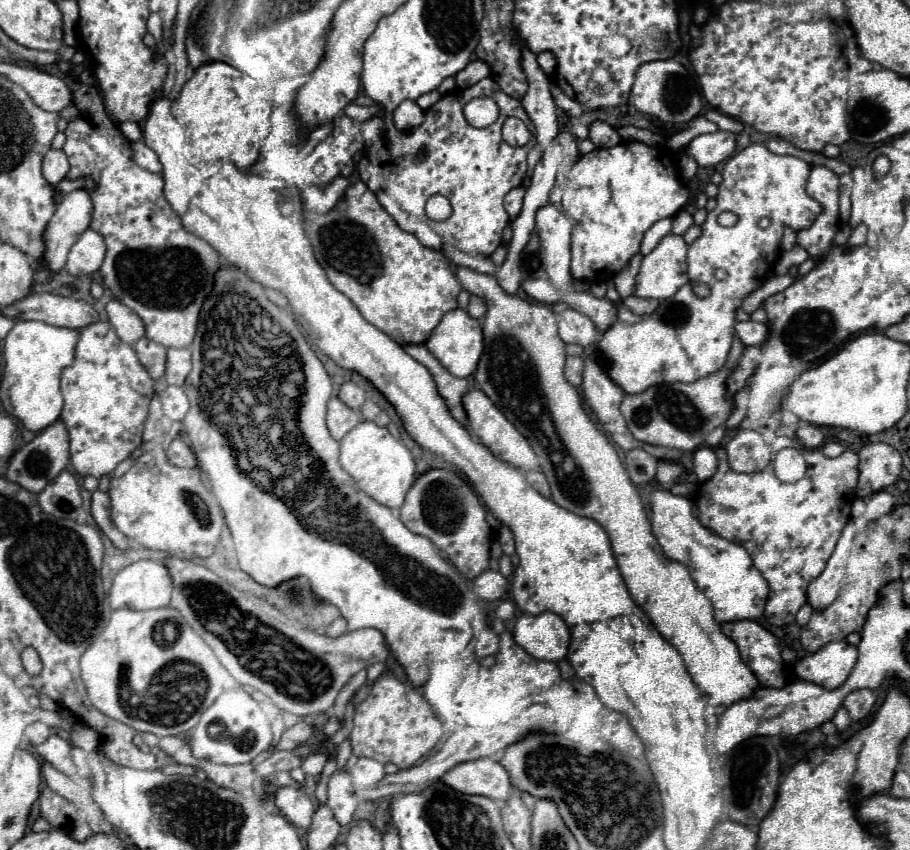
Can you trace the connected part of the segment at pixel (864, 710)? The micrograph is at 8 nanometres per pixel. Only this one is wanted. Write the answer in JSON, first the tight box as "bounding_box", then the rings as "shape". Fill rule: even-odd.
{"bounding_box":[844,690,876,722],"shape":[[[854,690],[844,700],[844,708],[848,710],[850,718],[854,718],[854,722],[864,720],[872,712],[874,704],[876,704],[876,696],[872,690]]]}

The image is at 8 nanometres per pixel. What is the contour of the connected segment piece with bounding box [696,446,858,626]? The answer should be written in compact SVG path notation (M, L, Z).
M722 446L716 448L716 454L716 474L710 480L702 482L698 488L698 518L706 528L714 530L718 536L732 542L738 540L738 544L748 550L754 566L760 570L760 574L768 580L770 586L768 602L764 608L766 620L774 626L788 626L794 622L796 612L806 602L806 586L824 570L828 558L834 552L842 528L850 520L850 506L858 484L858 454L854 450L846 450L838 458L828 458L820 450L804 450L808 470L806 476L794 484L780 482L772 466L766 466L762 472L754 474L738 474L728 466L726 452Z

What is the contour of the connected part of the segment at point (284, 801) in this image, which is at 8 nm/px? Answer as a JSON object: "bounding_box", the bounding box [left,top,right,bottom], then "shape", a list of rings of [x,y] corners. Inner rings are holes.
{"bounding_box":[276,788,316,828],"shape":[[[278,788],[276,796],[276,806],[280,812],[298,828],[308,828],[312,822],[312,814],[316,810],[314,800],[308,798],[302,790],[296,788]]]}

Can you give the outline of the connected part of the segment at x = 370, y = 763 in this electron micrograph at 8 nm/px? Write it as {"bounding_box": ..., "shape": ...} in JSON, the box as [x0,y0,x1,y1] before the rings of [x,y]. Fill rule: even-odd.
{"bounding_box":[350,758,386,788],"shape":[[[360,758],[350,774],[352,774],[352,782],[356,788],[368,788],[386,776],[384,764],[372,758]]]}

